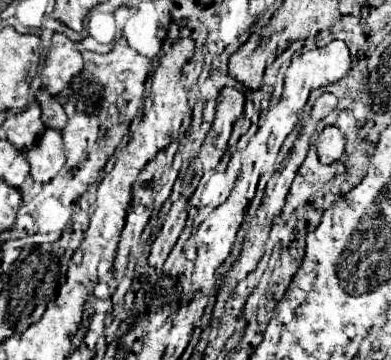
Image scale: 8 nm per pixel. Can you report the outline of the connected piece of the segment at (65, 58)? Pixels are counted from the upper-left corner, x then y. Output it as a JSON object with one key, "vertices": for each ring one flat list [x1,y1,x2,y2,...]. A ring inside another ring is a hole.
{"vertices":[[53,34,53,44,41,72,43,86,55,96,71,82,75,74,79,74,79,70,83,70,83,58,77,50,77,44,65,34]]}

